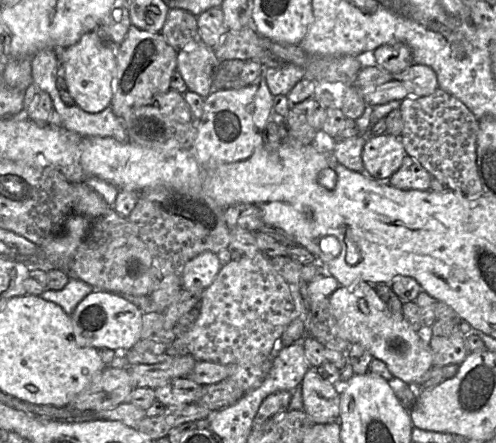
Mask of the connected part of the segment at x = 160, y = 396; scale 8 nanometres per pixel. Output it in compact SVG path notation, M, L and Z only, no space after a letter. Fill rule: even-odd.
M177 377L165 385L155 389L158 401L165 407L196 402L202 396L203 385L194 382L189 377Z

